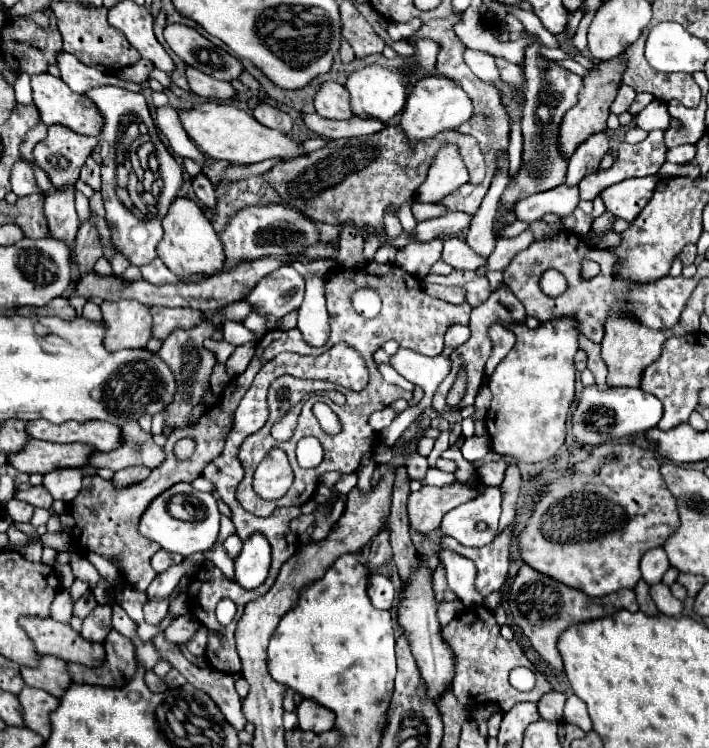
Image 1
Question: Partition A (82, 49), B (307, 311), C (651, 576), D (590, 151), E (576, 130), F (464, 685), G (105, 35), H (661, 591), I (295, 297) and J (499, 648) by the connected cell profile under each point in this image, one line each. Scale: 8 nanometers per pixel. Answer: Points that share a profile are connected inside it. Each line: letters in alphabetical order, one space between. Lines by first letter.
A G
B
C
D
E
F J
H
I

